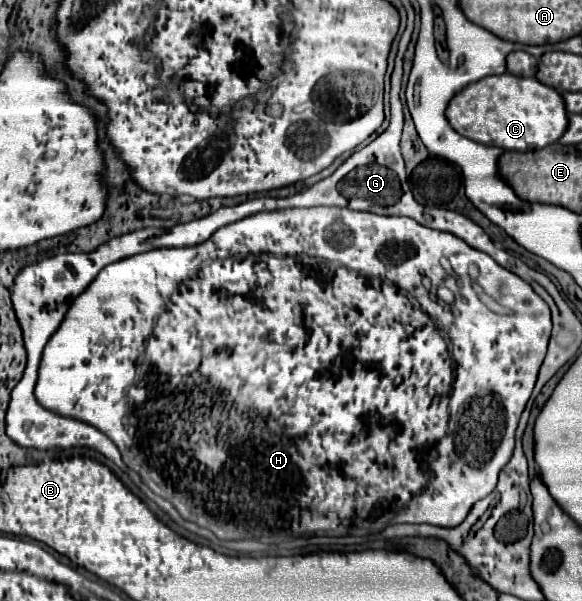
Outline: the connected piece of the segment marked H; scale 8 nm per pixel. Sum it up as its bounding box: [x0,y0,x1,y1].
[34,206,552,544]

